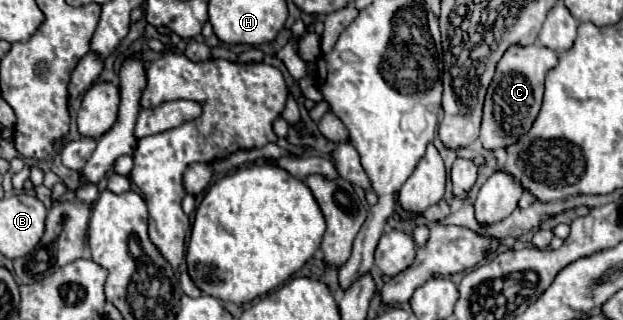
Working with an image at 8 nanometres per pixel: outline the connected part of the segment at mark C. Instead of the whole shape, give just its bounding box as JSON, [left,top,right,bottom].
[480,44,558,150]

